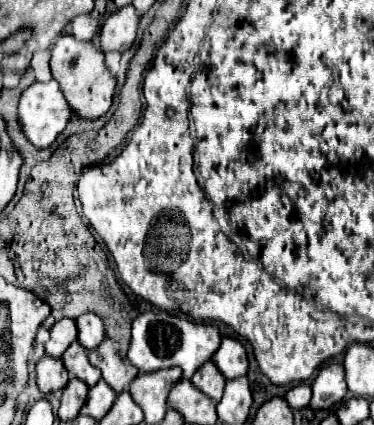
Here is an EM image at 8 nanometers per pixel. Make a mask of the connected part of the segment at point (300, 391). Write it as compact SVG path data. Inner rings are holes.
M302 383L302 385L292 387L284 397L286 397L286 401L288 401L290 407L302 409L302 407L306 407L306 405L310 403L310 399L312 399L312 389Z

